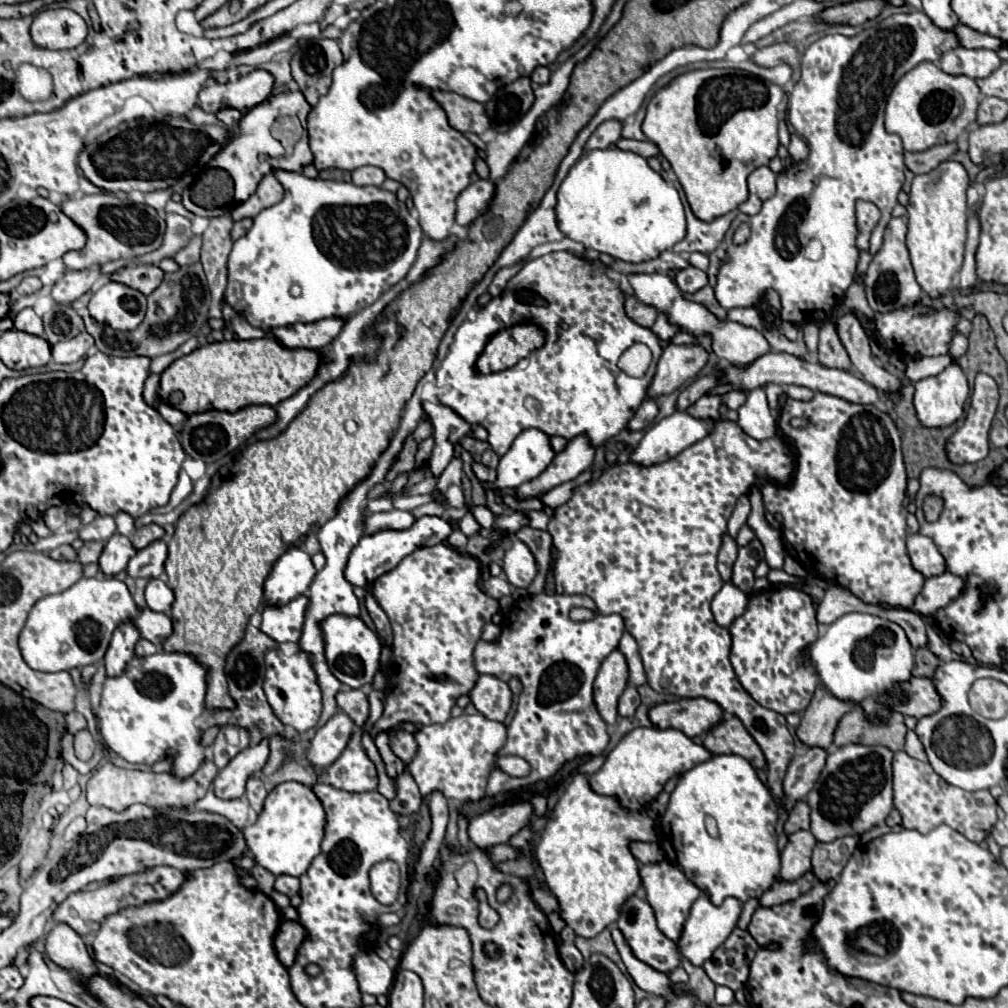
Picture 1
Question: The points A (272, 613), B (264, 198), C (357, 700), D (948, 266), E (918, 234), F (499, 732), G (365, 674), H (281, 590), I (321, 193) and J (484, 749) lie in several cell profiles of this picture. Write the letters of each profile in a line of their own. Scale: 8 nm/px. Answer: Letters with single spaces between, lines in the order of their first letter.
A
B
C
D E
F J
G
H
I

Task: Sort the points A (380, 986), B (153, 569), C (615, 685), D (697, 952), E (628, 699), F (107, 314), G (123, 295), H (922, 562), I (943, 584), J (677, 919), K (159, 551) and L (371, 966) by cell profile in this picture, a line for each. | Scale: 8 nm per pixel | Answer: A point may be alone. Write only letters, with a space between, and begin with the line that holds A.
A L
B K
C
D
E
F G
H
I
J

